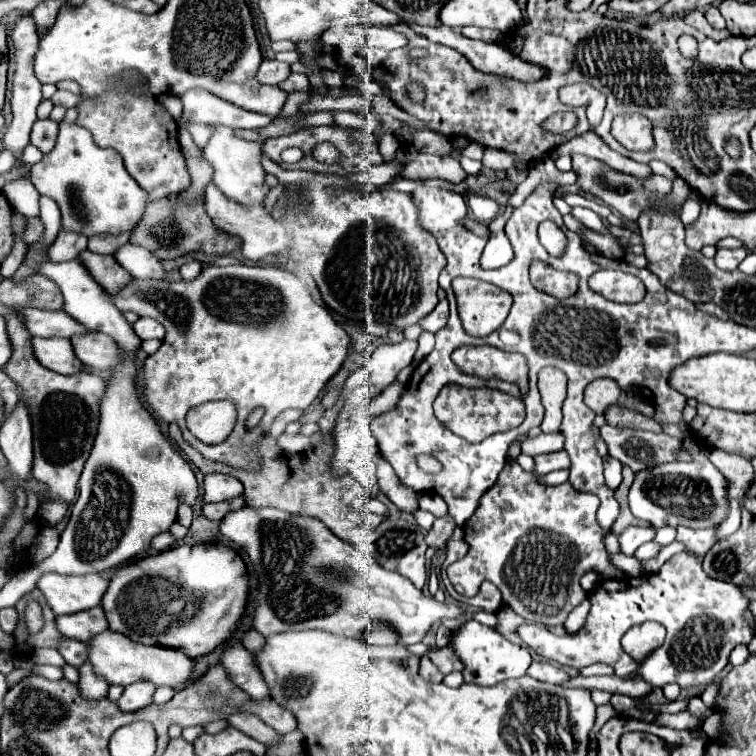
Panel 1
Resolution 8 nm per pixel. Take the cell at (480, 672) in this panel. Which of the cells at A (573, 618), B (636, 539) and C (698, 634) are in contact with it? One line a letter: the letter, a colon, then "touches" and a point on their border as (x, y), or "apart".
A: apart
B: apart
C: touches (528, 648)

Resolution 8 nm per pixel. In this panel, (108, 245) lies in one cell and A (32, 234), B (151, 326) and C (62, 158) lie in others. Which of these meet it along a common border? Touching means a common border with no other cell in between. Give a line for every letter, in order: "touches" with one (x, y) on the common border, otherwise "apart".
A: apart
B: apart
C: touches (110, 234)

